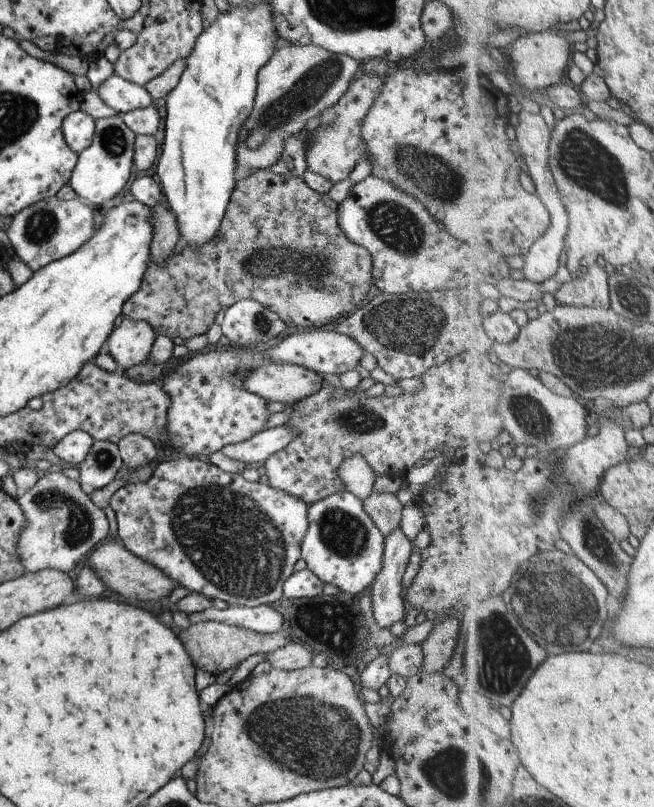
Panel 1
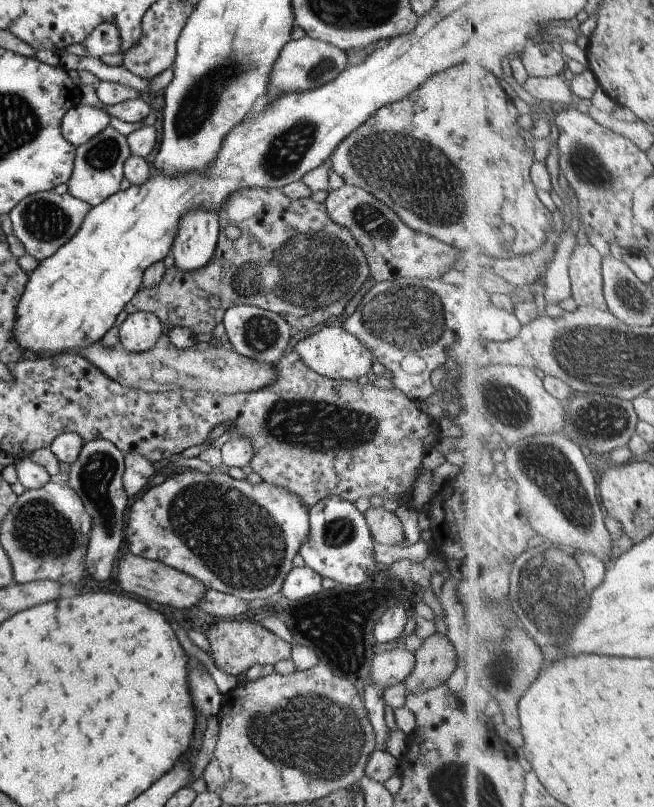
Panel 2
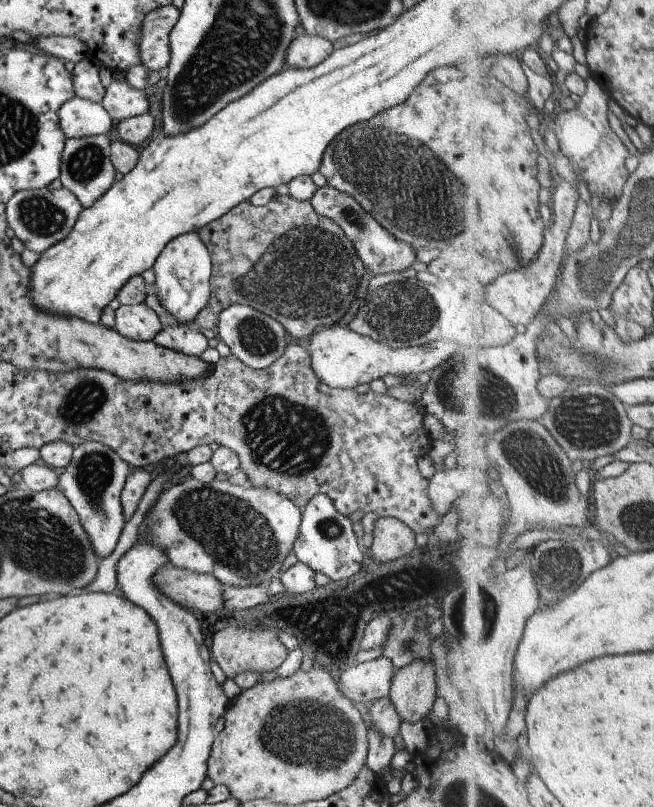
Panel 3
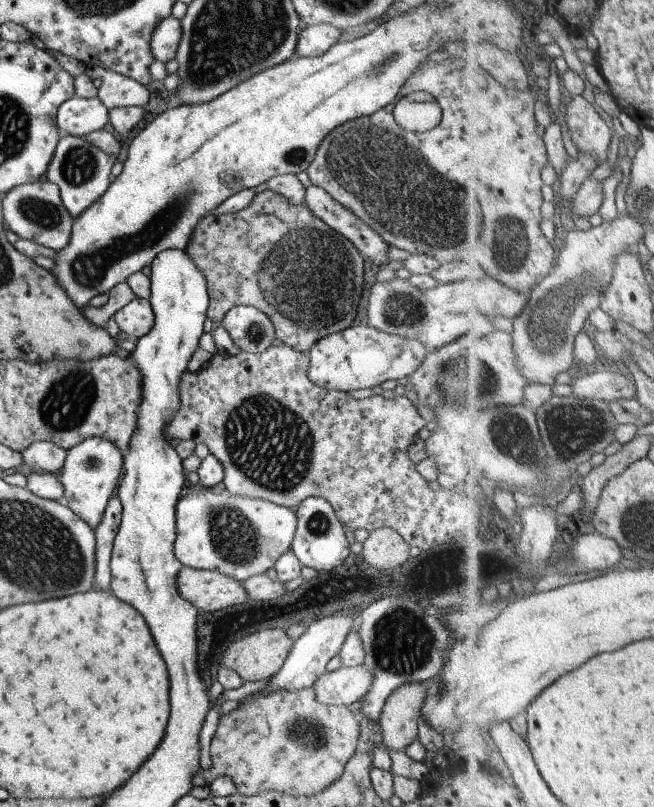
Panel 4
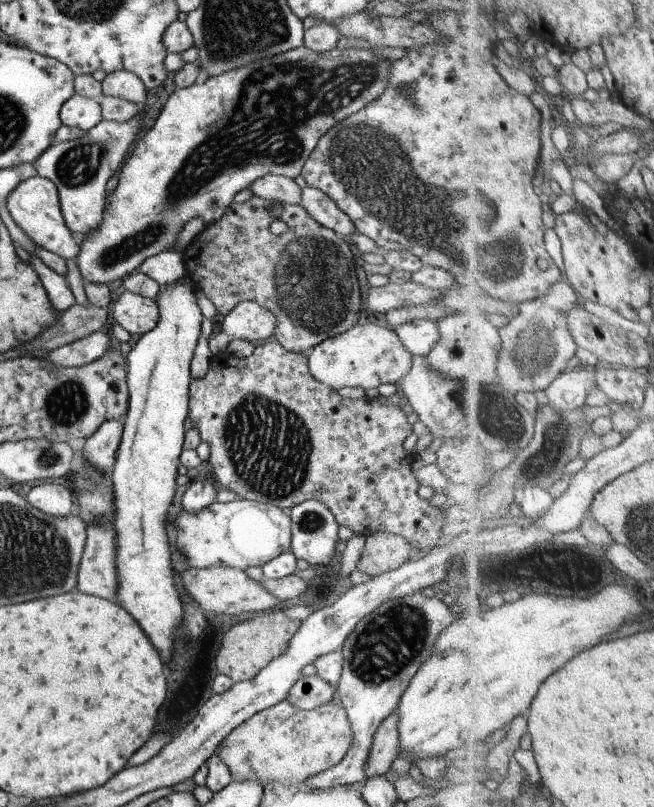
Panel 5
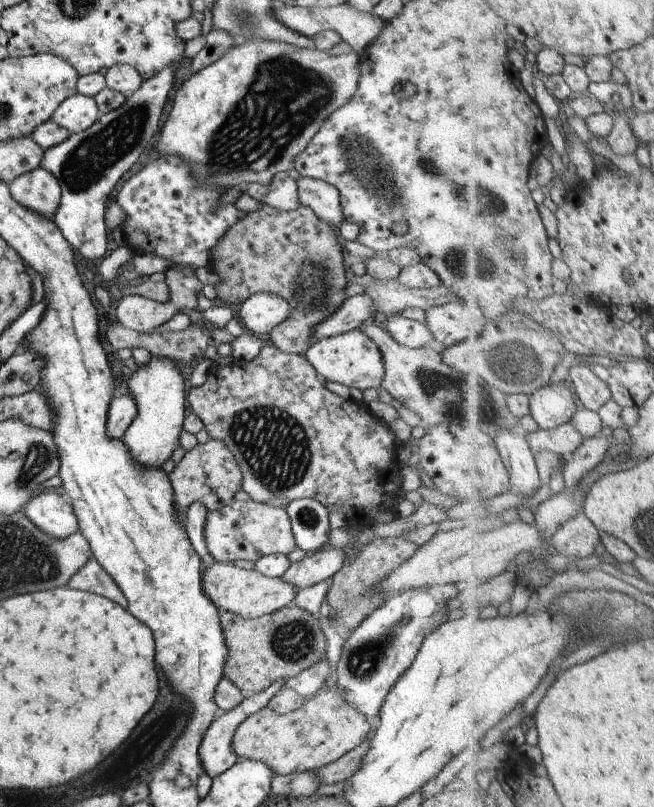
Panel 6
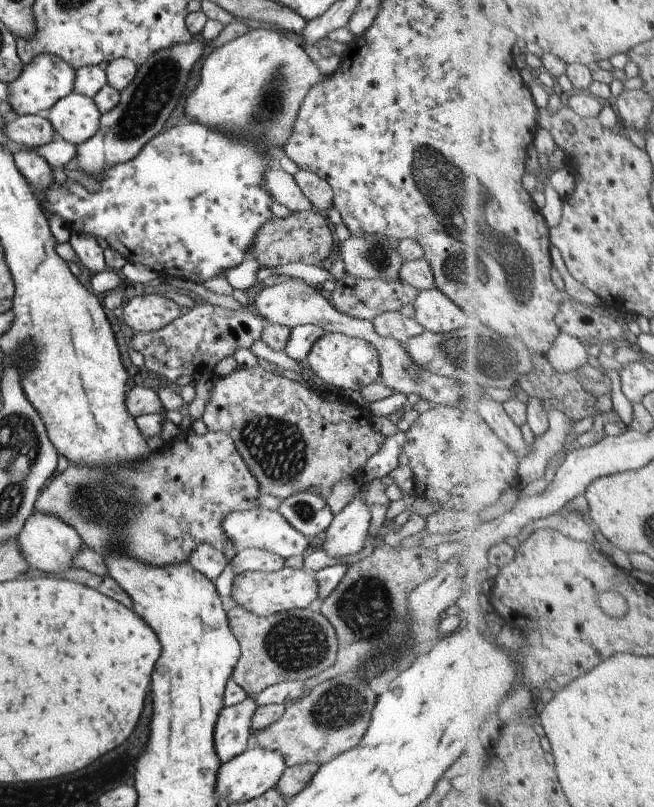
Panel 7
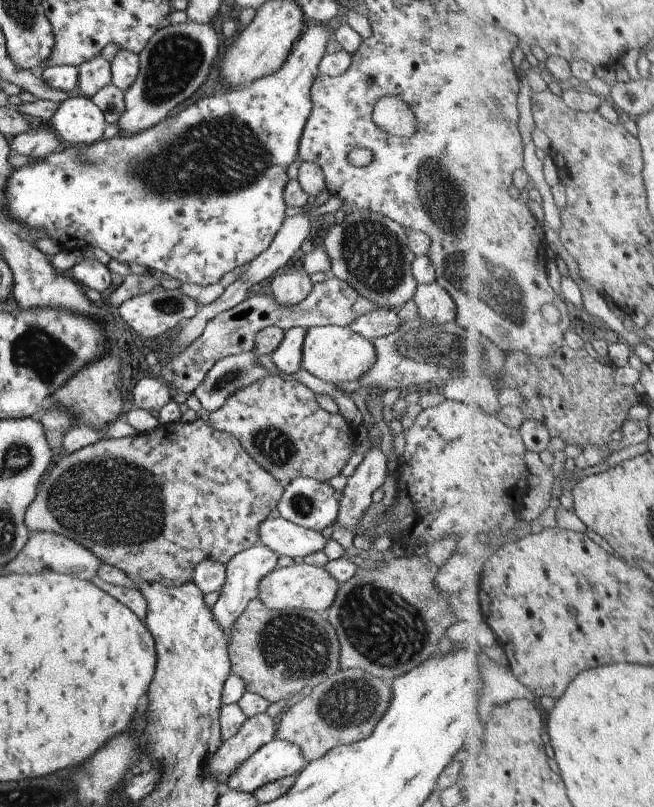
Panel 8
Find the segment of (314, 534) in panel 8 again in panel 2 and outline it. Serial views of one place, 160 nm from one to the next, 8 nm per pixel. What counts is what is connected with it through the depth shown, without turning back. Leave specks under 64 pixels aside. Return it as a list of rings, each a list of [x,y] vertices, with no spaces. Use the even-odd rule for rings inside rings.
[[[187,469],[184,472],[173,473],[173,476],[167,477],[159,485],[150,488],[146,487],[137,497],[130,500],[127,506],[127,522],[125,522],[124,526],[123,539],[127,543],[127,550],[130,550],[131,554],[163,563],[165,566],[196,578],[199,582],[202,582],[206,590],[211,589],[228,595],[235,595],[247,603],[250,600],[255,600],[255,598],[269,599],[270,596],[280,591],[284,578],[292,569],[291,558],[298,553],[304,539],[307,538],[307,533],[308,507],[290,490],[269,485],[263,481],[257,484],[250,484],[245,480],[233,479],[227,473],[220,472],[218,469],[213,469],[208,473]]]

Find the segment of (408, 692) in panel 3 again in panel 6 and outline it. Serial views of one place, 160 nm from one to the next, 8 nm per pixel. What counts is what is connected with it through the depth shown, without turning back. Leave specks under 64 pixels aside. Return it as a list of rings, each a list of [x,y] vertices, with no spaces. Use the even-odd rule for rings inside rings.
[[[371,728],[366,737],[354,749],[342,754],[332,763],[315,770],[316,775],[320,778],[318,786],[322,783],[335,784],[341,780],[347,781],[352,774],[355,774],[355,771],[361,766],[362,758],[367,752],[373,734],[374,728]]]

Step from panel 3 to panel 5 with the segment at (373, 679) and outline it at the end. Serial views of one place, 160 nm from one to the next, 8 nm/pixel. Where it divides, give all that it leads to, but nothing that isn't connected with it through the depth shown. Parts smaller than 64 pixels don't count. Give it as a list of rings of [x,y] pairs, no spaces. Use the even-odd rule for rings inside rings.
[[[302,676],[289,688],[285,702],[299,710],[312,710],[335,700],[335,688],[336,686],[323,682],[319,676]]]

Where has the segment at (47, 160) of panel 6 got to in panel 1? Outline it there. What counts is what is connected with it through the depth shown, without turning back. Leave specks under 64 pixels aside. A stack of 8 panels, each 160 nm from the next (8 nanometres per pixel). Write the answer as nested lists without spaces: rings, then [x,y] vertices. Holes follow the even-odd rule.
[[[120,115],[98,118],[94,120],[94,123],[91,144],[85,150],[78,152],[75,166],[68,180],[68,185],[76,196],[89,200],[93,208],[117,196],[121,188],[127,184],[129,174],[133,171],[132,146],[134,143],[134,134],[125,126]]]

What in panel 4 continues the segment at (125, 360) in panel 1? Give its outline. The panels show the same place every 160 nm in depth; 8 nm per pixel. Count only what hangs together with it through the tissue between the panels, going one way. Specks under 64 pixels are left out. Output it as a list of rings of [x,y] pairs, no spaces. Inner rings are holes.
[[[133,298],[113,314],[115,324],[121,332],[136,340],[146,335],[154,325],[153,311],[148,300]]]

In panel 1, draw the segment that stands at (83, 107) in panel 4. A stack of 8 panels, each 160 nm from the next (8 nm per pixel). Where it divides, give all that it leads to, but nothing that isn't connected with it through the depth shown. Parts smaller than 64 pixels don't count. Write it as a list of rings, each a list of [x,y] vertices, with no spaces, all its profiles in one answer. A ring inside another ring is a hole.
[[[77,110],[69,113],[60,126],[65,144],[77,153],[91,144],[94,133],[94,119]]]

